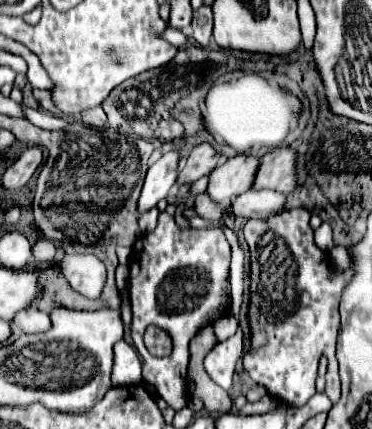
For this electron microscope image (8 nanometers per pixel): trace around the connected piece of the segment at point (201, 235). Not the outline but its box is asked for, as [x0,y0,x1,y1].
[128,213,230,409]

